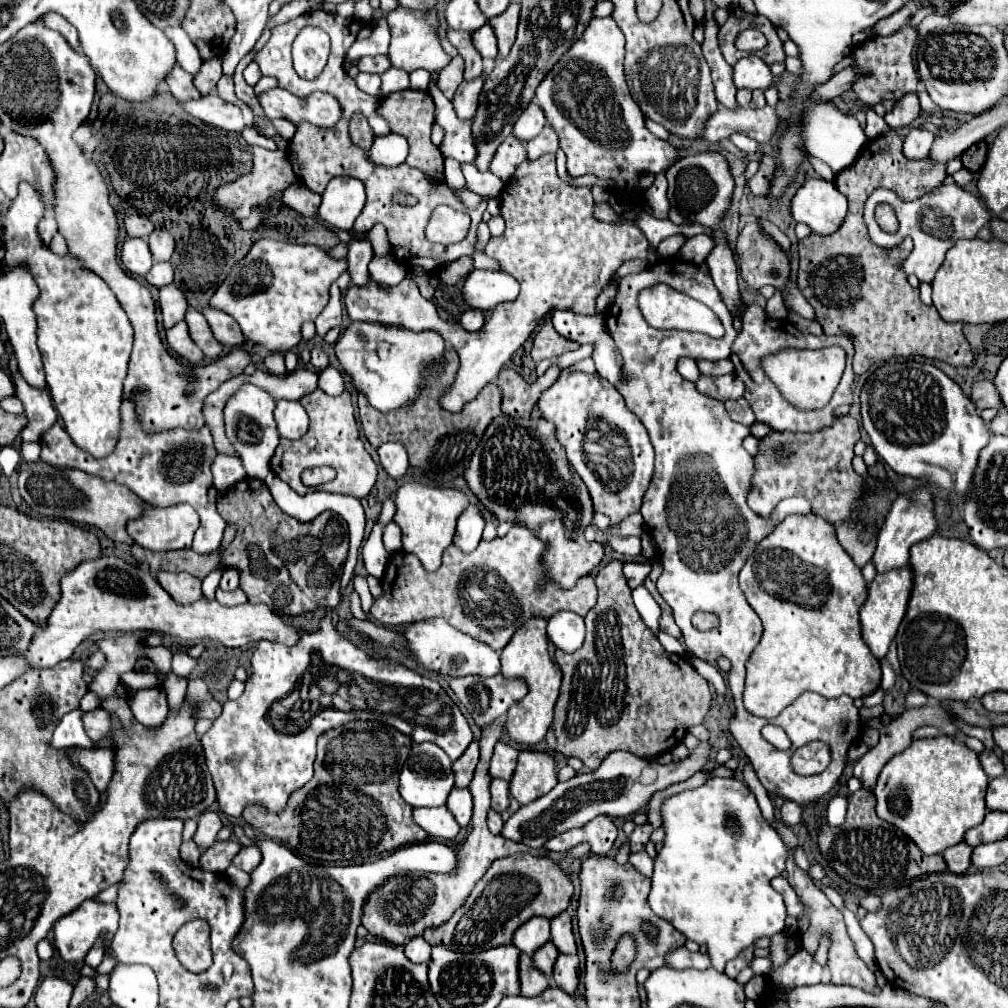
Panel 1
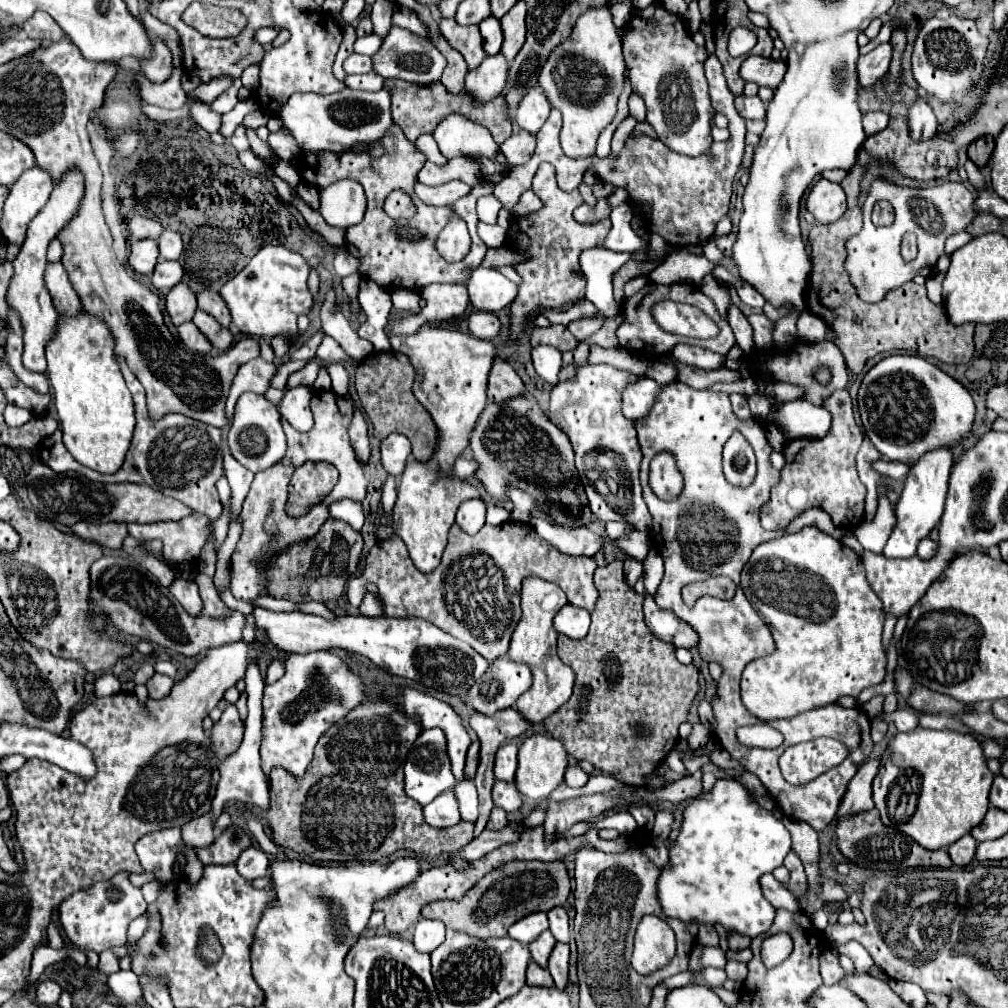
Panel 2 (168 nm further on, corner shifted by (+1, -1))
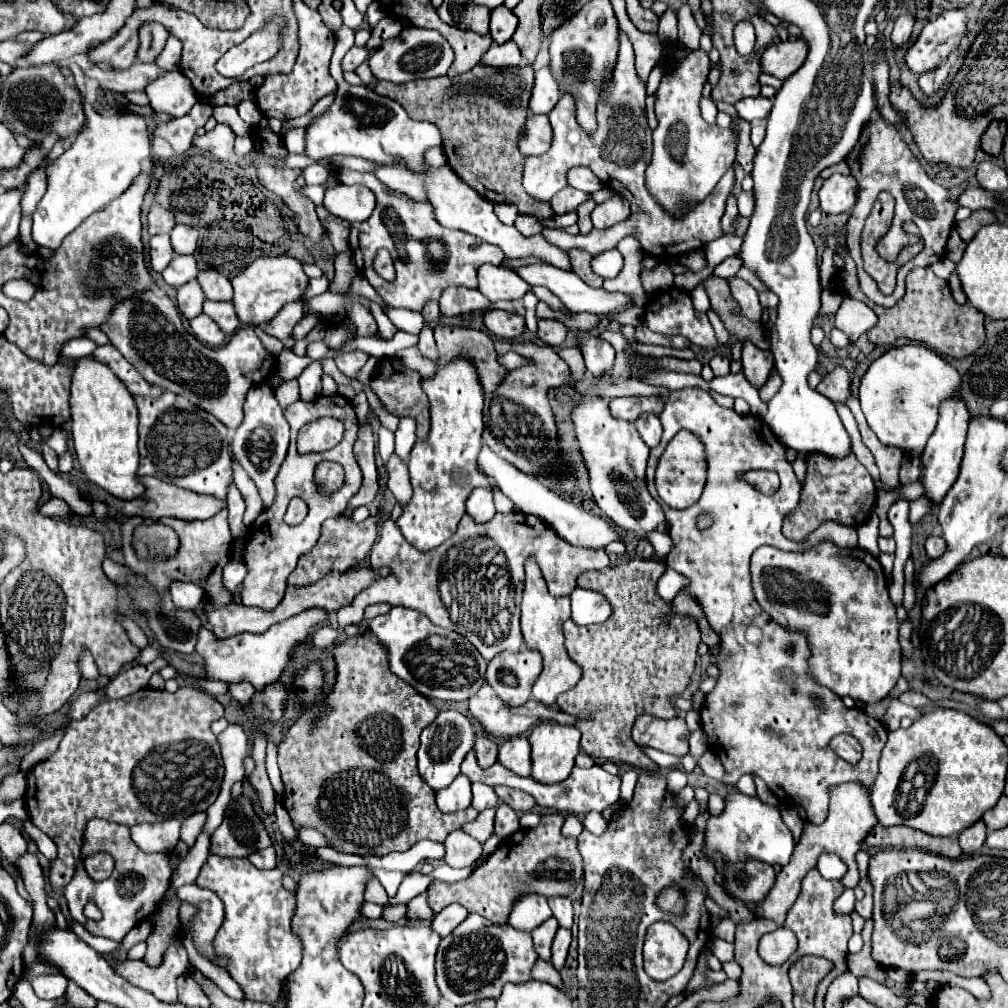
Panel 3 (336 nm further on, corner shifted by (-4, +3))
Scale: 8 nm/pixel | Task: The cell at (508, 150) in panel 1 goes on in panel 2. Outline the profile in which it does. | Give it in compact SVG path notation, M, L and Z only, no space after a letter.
M518 126L514 128L512 136L500 146L502 148L502 154L506 156L506 160L512 164L512 166L520 166L520 164L526 164L532 154L534 154L534 148L536 148L536 136L526 132L526 130L520 130Z

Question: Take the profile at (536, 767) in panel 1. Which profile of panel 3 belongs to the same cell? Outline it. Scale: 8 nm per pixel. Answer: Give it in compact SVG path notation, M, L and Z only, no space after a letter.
M537 724L531 742L531 778L541 784L563 782L579 754L579 730L565 724Z

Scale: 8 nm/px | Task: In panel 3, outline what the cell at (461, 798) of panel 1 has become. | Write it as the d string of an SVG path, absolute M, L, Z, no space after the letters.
M473 784L473 802L471 802L471 806L477 812L481 812L485 808L493 808L497 804L499 804L499 800L497 800L497 796L495 796L491 786L487 786L487 784Z

